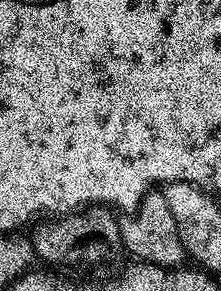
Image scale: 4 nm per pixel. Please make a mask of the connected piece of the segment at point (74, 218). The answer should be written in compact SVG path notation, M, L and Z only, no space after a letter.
M95 205L85 208L81 213L71 213L65 216L64 221L42 221L33 228L34 232L29 232L31 244L39 260L46 263L50 269L62 269L58 267L94 267L97 263L102 263L105 259L113 257L122 247L122 233L119 220L114 220L115 212L105 205Z

